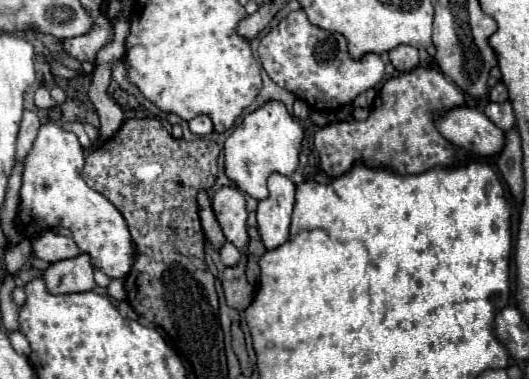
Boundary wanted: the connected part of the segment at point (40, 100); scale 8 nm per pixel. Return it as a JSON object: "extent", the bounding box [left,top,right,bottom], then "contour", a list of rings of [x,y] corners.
{"extent":[35,77,55,109],"contour":[[[45,77],[43,79],[43,85],[35,91],[35,105],[39,107],[39,109],[51,109],[51,107],[55,107],[55,103],[51,101],[51,95],[49,95],[49,89],[47,89],[47,83],[49,79]]]}

